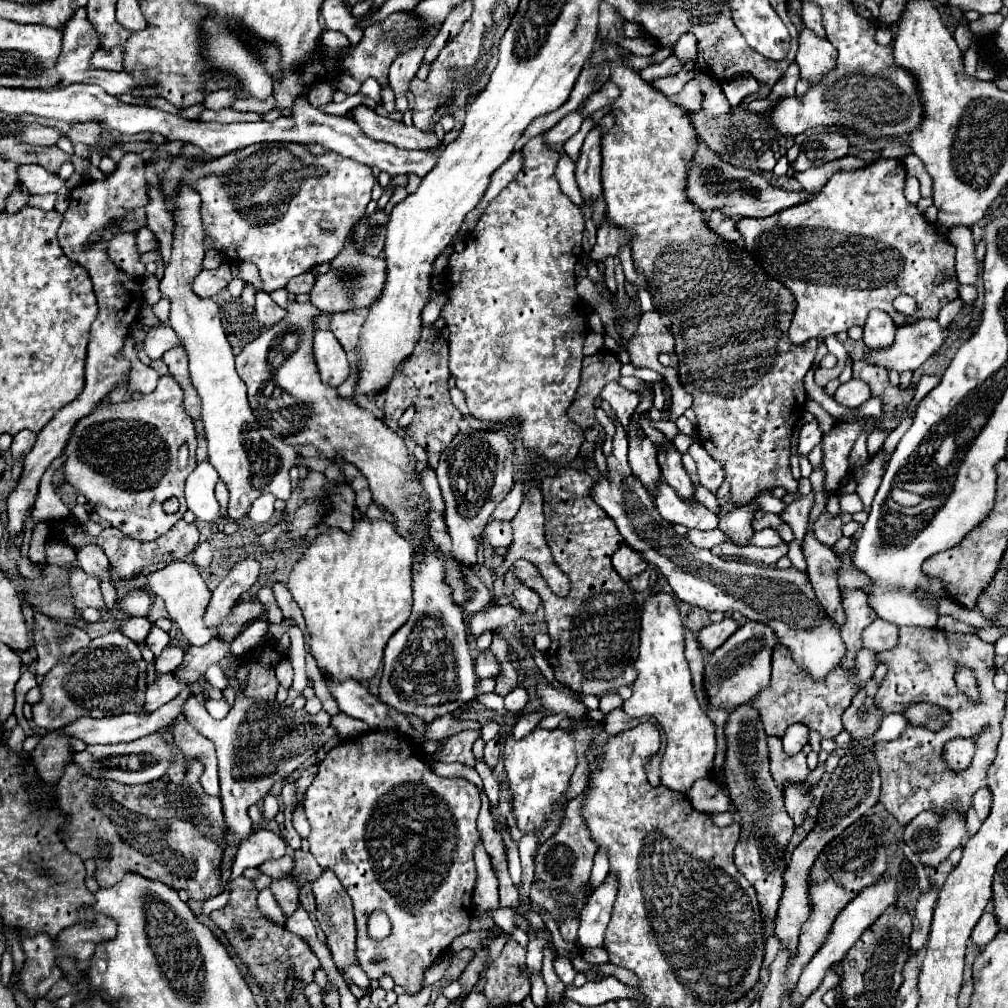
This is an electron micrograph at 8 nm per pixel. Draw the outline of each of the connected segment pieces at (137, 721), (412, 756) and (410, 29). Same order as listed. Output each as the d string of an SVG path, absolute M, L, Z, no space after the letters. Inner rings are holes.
M184 689L184 693L176 695L172 701L168 701L166 705L162 705L160 709L156 709L150 715L116 715L116 717L102 717L102 719L92 719L92 717L80 717L78 721L74 721L72 725L60 729L62 733L68 733L76 739L82 739L84 743L128 743L128 741L136 741L140 737L146 737L150 733L160 731L162 727L172 725L172 721L178 715L184 715L184 697L190 697L192 689Z
M370 731L370 733L366 733L366 735L362 735L354 741L346 741L342 745L334 747L328 753L328 757L320 763L320 771L318 771L314 783L306 791L304 811L306 811L306 817L308 817L310 827L312 827L312 833L308 837L310 853L316 857L316 861L322 869L334 871L334 875L338 877L338 881L342 883L342 887L346 889L350 899L354 901L354 915L356 915L356 925L358 925L358 961L360 961L360 967L364 969L364 973L368 975L370 981L380 979L382 975L390 975L396 985L402 985L406 989L408 995L418 995L422 991L422 977L424 977L426 969L430 965L434 965L434 961L450 947L450 943L456 937L460 937L462 933L468 933L468 927L470 927L470 917L472 917L472 911L474 911L472 893L474 893L474 887L476 887L476 867L474 867L472 851L474 851L474 845L480 839L480 833L476 829L476 819L478 819L478 811L480 811L480 795L478 795L476 785L466 781L466 779L460 779L460 777L438 777L430 767L424 765L424 761L420 759L420 753L416 757L416 747L410 745L410 741L406 737L396 735L396 733ZM376 909L382 909L384 913L388 913L388 917L392 921L392 933L384 941L370 939L368 931L366 931L368 915ZM374 955L382 955L384 961L372 963L370 957L374 957Z
M412 11L392 13L384 21L366 27L364 37L358 45L354 47L348 45L338 53L338 59L336 59L338 73L348 73L360 83L364 83L368 77L374 77L380 83L380 87L388 87L388 69L392 65L392 57L396 57L400 49L408 49L408 45L416 41L416 33L420 33L418 27L420 25L416 25L416 17L412 17Z

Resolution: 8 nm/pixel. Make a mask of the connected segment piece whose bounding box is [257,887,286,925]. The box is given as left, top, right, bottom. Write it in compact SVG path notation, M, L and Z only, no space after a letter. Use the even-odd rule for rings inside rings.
M268 887L260 891L260 895L257 897L257 906L264 913L264 917L268 917L270 921L280 923L280 925L286 923L286 917L284 917L282 909L278 907L278 903L276 903L276 899L274 899L274 895L272 895L272 891Z

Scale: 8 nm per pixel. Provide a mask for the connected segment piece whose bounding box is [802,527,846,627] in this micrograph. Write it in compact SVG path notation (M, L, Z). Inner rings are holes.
M810 527L806 531L802 549L804 549L806 561L808 561L808 577L816 591L816 597L822 603L824 611L828 613L830 621L834 621L840 627L846 621L844 609L840 605L840 589L836 583L836 573L838 573L840 561L830 547L822 545L810 533Z

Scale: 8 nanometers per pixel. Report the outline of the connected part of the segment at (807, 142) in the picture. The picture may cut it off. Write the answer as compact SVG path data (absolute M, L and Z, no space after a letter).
M840 133L808 135L800 143L800 155L792 167L796 171L806 171L810 167L818 167L818 165L824 165L828 161L848 155L848 149L850 149L848 139Z

